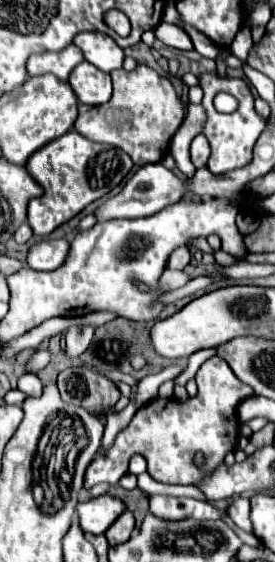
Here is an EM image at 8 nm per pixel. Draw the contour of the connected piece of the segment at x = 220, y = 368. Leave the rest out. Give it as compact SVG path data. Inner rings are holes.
M210 357L208 361L202 363L202 367L198 369L198 395L194 399L188 399L186 403L176 401L176 399L154 399L152 403L148 403L146 407L138 409L136 415L132 417L132 421L128 423L128 427L124 427L118 435L114 445L104 451L98 453L92 463L88 465L86 473L84 473L84 491L90 491L96 483L110 483L116 485L118 479L122 475L128 473L128 465L132 455L142 455L148 461L148 473L152 479L162 481L162 483L170 483L170 485L194 485L198 483L202 477L206 477L210 471L214 471L216 465L220 465L226 457L228 451L236 449L236 441L238 441L238 419L236 419L236 407L240 401L252 397L254 391L252 387L248 387L246 383L242 383L232 369L228 367L228 363L220 357ZM202 453L204 455L204 465L198 467L194 463L194 455Z

